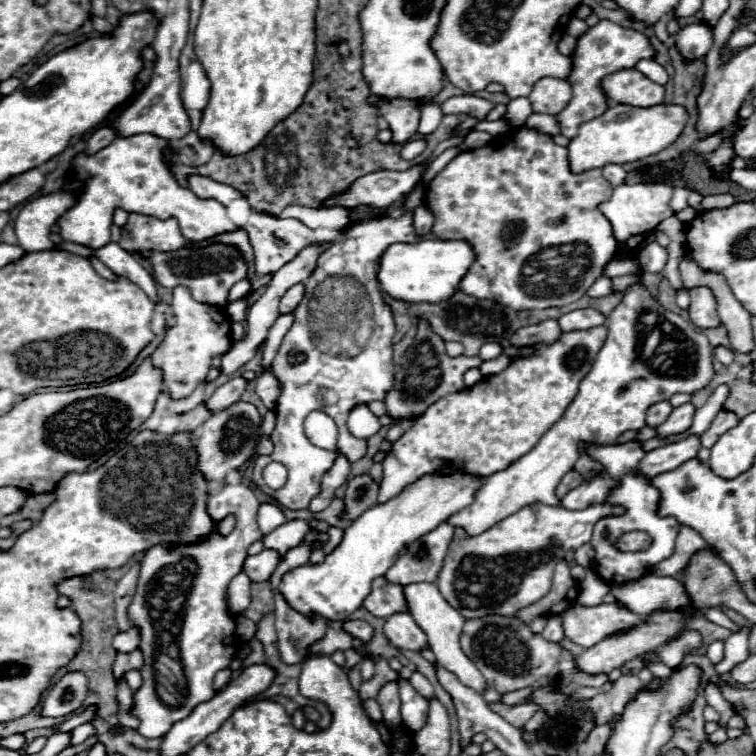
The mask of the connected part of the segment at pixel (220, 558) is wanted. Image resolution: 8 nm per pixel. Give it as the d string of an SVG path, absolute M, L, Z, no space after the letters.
M222 485L210 489L208 499L208 513L216 521L226 517L228 513L236 515L236 527L228 537L208 537L202 541L202 545L178 545L178 549L162 549L162 545L156 545L146 551L140 563L140 577L138 587L132 599L132 605L128 609L130 623L140 627L142 643L140 649L144 651L144 667L140 669L144 683L134 693L134 713L140 719L138 733L142 737L154 739L162 737L176 721L186 719L196 705L210 701L214 691L214 675L232 663L232 659L238 655L238 649L242 647L242 641L234 637L234 617L226 611L224 593L232 577L242 569L244 559L248 557L248 547L262 537L258 525L256 525L256 513L258 513L258 497L248 485Z

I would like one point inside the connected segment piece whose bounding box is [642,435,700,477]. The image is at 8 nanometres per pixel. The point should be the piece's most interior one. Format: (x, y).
(663, 459)

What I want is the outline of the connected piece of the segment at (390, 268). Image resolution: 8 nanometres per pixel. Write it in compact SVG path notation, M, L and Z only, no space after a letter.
M418 239L414 243L394 243L382 253L376 277L382 291L392 299L408 303L438 303L458 289L458 281L464 277L470 261L474 261L474 251L466 241Z

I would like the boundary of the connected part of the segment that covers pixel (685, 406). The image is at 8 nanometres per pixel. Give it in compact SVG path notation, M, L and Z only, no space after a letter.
M688 401L688 403L682 403L678 407L672 409L670 417L658 427L658 437L666 437L666 435L672 435L672 433L680 433L684 429L690 427L692 423L692 417L694 417L694 405Z

